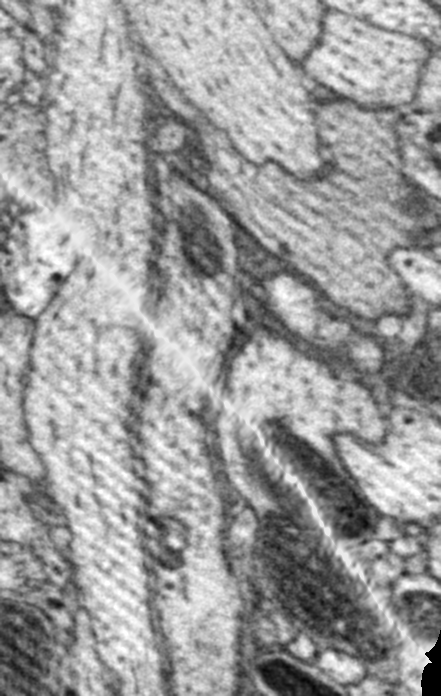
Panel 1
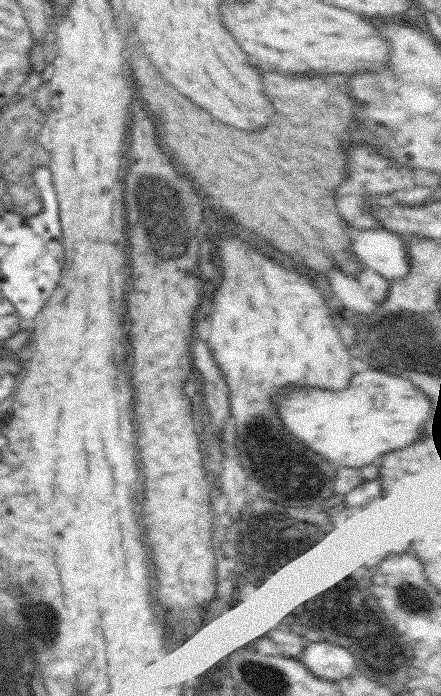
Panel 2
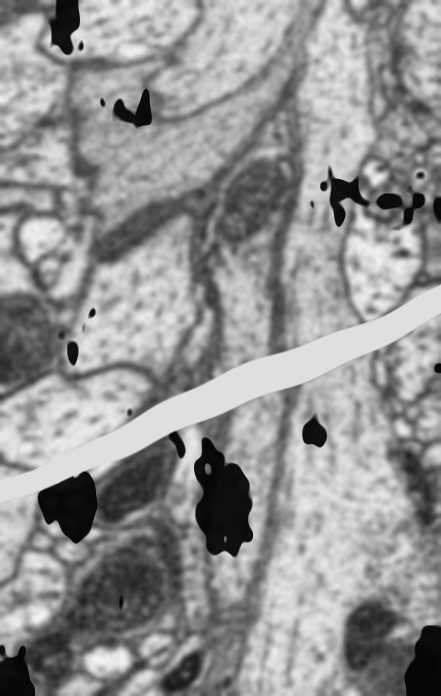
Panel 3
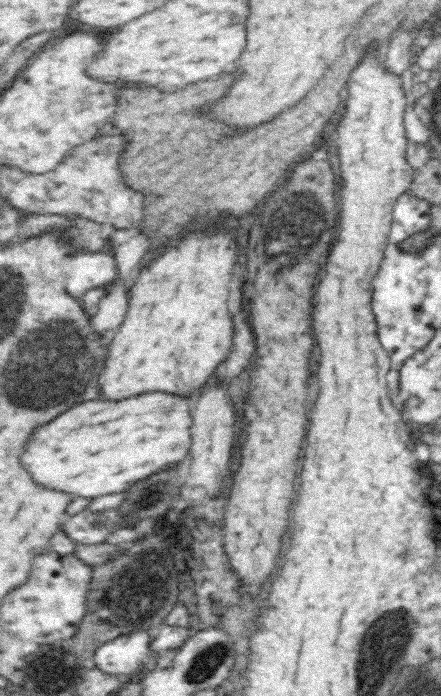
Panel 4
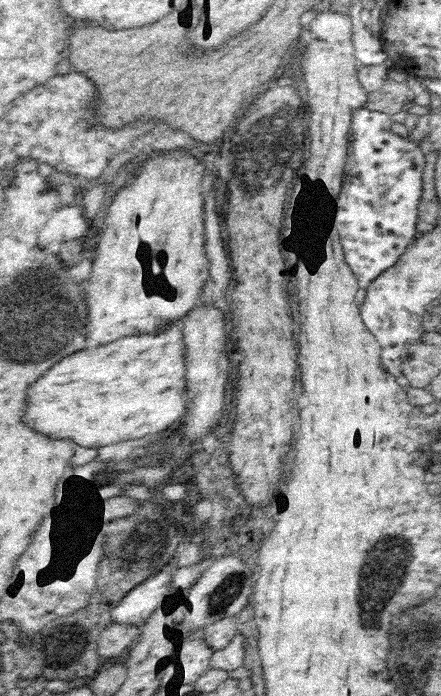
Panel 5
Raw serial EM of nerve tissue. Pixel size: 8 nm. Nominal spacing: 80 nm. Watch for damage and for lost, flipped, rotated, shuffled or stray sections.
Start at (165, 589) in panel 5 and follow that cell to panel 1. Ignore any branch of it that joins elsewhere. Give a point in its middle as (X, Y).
(337, 666)

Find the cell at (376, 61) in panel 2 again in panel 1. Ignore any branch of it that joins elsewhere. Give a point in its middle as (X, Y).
(378, 69)

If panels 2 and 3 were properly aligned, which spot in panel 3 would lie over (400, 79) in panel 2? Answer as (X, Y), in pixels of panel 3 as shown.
(16, 75)

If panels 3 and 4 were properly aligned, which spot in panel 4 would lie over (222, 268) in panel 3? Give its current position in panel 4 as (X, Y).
(257, 310)

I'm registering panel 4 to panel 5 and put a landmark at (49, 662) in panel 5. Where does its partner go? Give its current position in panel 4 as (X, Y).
(34, 690)

